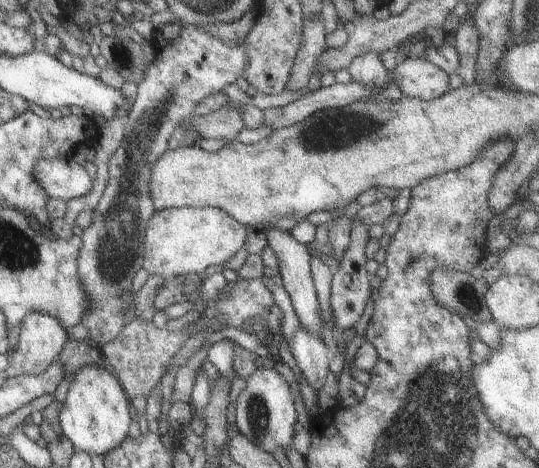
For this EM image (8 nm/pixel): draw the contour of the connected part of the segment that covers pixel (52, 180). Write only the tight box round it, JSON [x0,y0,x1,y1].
[32,157,94,200]

